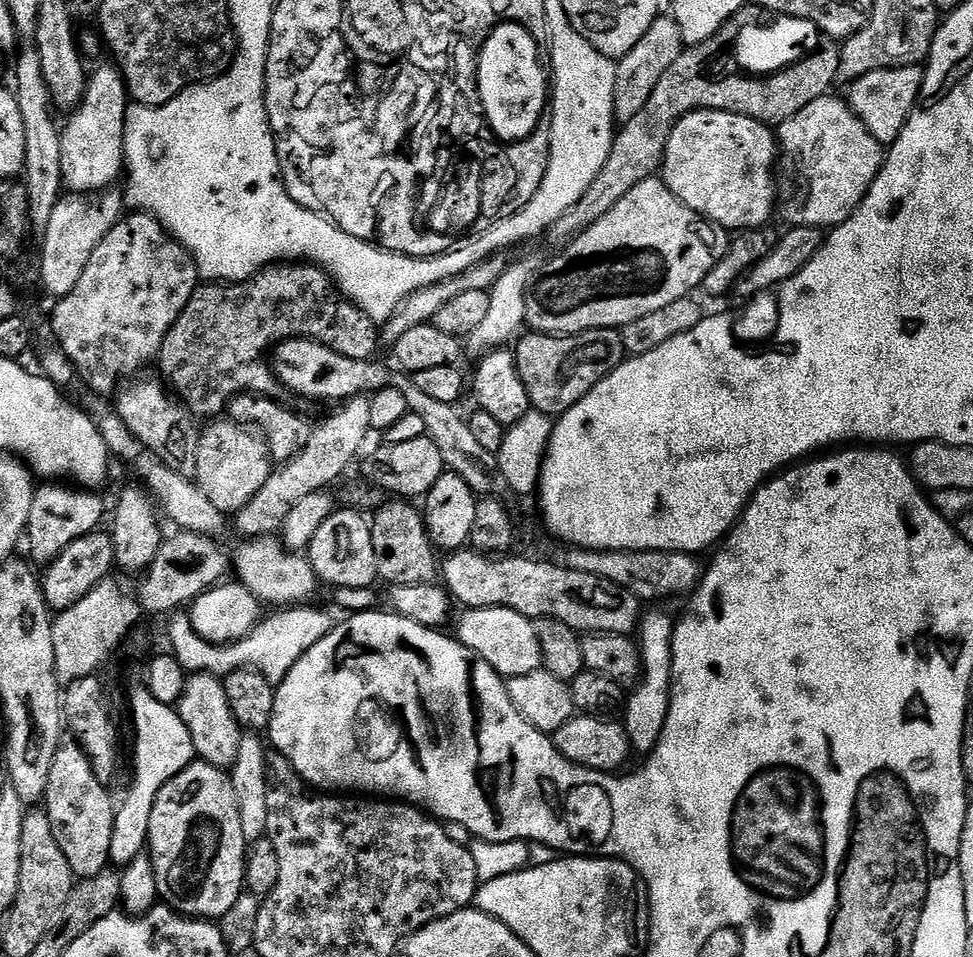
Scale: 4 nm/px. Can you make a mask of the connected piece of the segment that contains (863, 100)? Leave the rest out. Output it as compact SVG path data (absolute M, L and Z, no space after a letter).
M920 66L874 70L851 84L847 89L846 103L878 143L890 146L898 134L902 134L902 126L906 126L910 114L918 107L923 81L924 68Z

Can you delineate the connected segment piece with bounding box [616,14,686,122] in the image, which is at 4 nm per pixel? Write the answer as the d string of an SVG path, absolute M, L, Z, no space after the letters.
M661 14L656 17L656 21L646 30L642 42L634 46L624 56L619 57L616 65L616 119L625 122L637 116L650 102L650 94L654 94L654 86L662 82L662 74L678 62L678 58L683 54L686 45L682 38L682 30L678 30L678 22L671 14Z

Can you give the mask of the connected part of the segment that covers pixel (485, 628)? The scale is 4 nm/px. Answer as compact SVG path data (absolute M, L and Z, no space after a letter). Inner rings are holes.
M470 608L461 611L456 624L455 639L462 646L474 650L480 660L484 660L500 676L511 678L522 674L541 671L540 647L536 644L536 625L518 610L509 608Z

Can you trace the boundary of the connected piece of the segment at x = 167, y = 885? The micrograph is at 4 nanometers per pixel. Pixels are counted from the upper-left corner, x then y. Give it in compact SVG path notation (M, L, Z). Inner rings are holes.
M197 762L186 770L182 770L182 774L170 778L170 782L166 782L166 786L162 786L162 790L154 802L154 810L150 810L150 834L148 835L146 852L152 857L154 874L156 875L156 895L167 907L173 908L182 916L190 916L194 920L219 921L220 917L226 914L226 910L230 910L230 906L234 906L234 902L238 902L238 898L245 895L244 859L248 856L249 847L249 840L242 834L242 821L238 815L238 798L234 798L232 778L225 769Z

